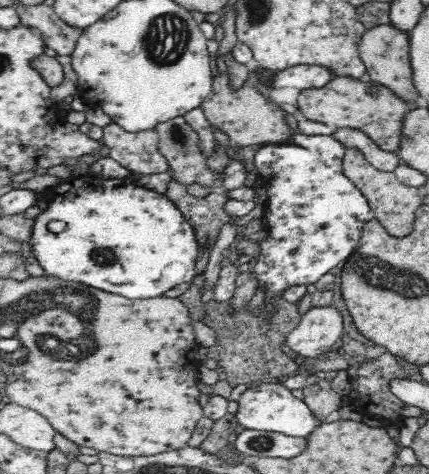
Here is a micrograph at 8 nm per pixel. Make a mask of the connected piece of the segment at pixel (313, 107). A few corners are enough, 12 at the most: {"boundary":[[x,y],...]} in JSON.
{"boundary":[[336,77],[297,98],[306,119],[400,144],[408,104],[378,83]]}

